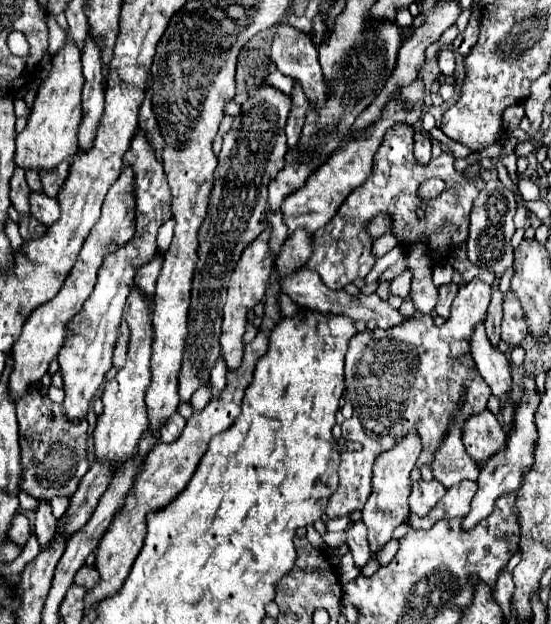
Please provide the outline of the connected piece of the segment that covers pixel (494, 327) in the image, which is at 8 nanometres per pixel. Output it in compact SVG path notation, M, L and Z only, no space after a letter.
M493 287L491 289L493 297L491 297L491 303L489 303L489 309L487 309L487 319L485 319L485 327L487 327L487 335L489 335L489 341L493 345L499 343L499 325L501 325L501 305L503 305L503 293L499 291L499 287Z

